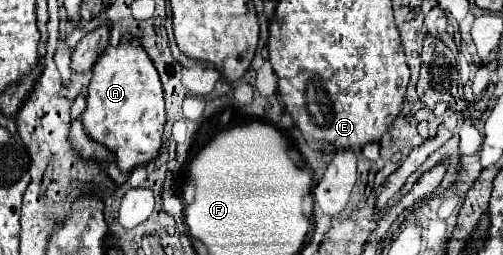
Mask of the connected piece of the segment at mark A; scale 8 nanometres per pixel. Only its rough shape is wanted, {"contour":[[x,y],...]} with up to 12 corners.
{"contour":[[139,37],[107,45],[81,119],[121,171],[157,155],[163,87]]}

